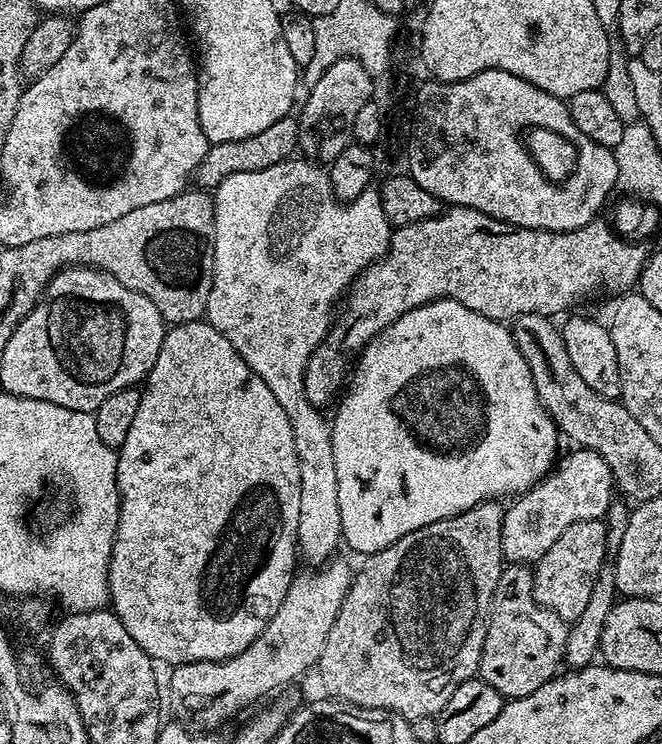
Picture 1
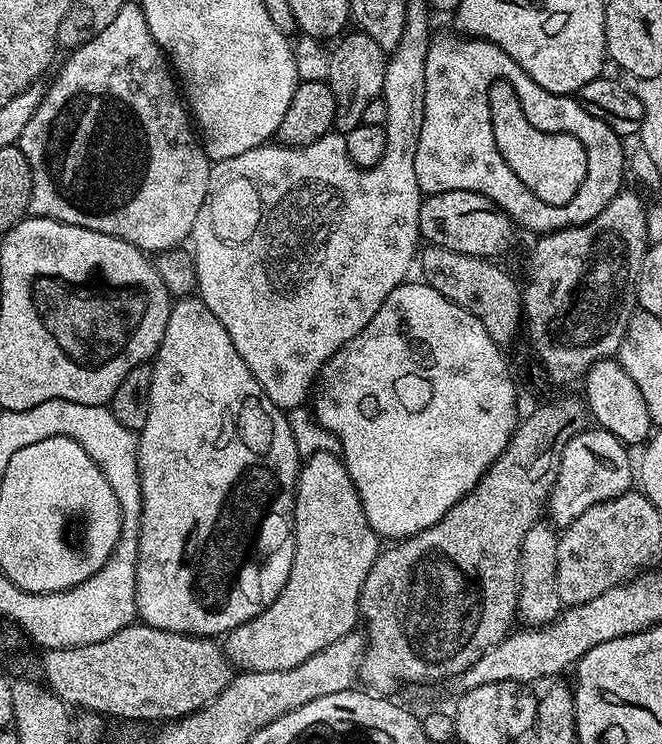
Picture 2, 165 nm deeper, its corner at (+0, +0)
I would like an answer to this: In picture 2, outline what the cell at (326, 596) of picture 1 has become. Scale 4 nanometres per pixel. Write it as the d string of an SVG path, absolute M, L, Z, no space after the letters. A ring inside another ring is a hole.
M335 451L316 453L301 463L300 477L296 480L296 505L292 511L292 522L296 526L296 549L286 586L282 586L278 598L274 598L274 602L266 606L262 614L227 633L223 641L224 655L237 669L265 672L302 666L310 654L318 654L318 650L330 646L330 642L338 642L338 638L357 627L362 582L366 582L370 566L374 566L380 557L382 540L370 526L358 490L343 459Z

